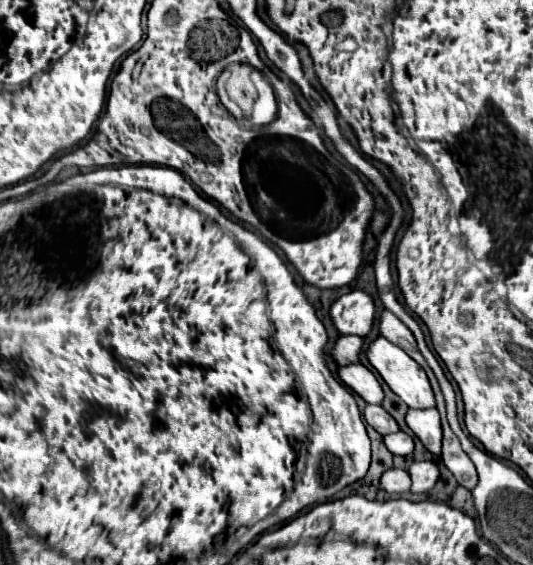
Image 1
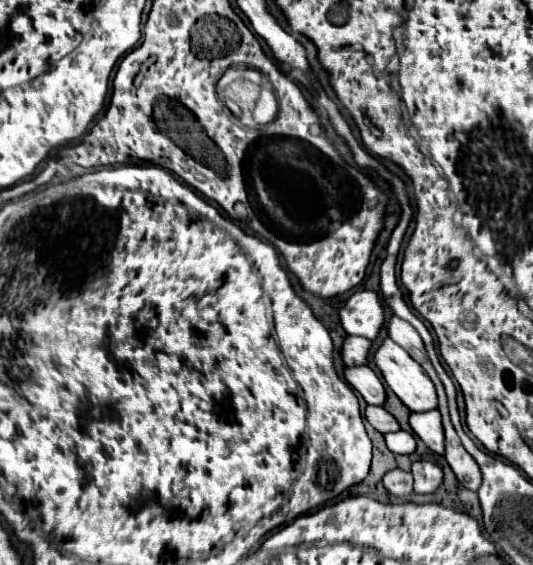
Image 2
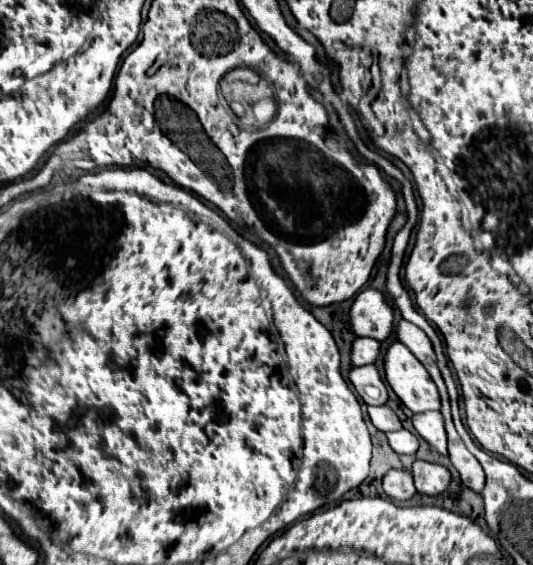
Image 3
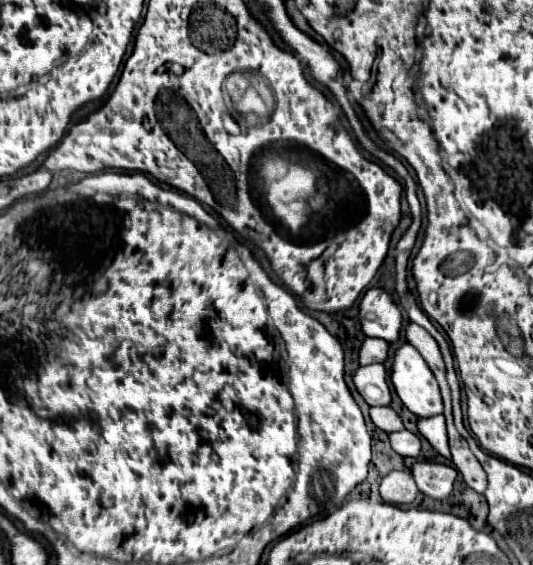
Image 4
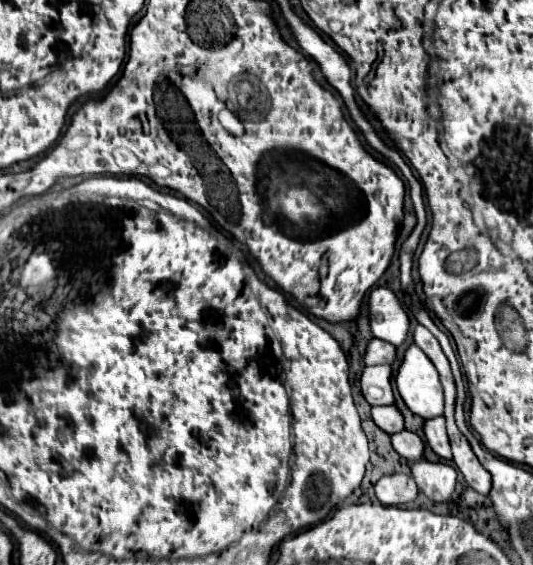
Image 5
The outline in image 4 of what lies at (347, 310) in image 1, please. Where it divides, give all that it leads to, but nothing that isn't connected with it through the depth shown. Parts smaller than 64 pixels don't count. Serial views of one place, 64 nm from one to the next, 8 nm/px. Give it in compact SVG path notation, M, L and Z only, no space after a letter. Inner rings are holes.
M370 288L364 292L358 304L360 328L366 336L396 342L400 338L402 314L392 296L382 288Z

